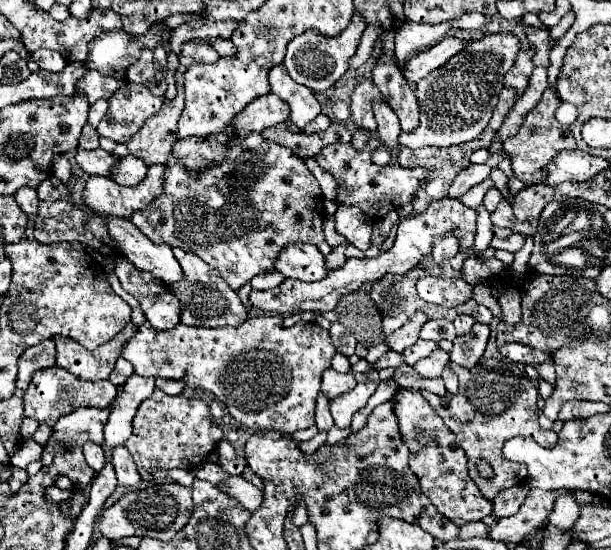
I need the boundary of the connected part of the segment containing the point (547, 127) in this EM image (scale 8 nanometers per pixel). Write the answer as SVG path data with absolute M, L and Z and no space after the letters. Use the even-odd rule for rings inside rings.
M548 87L542 93L542 99L538 105L526 113L520 129L516 135L508 137L504 141L504 151L512 159L512 173L516 179L520 179L524 185L540 185L546 183L548 177L548 163L562 151L562 149L576 149L576 141L568 127L560 125L554 117L554 111L560 105L560 97L554 87Z

